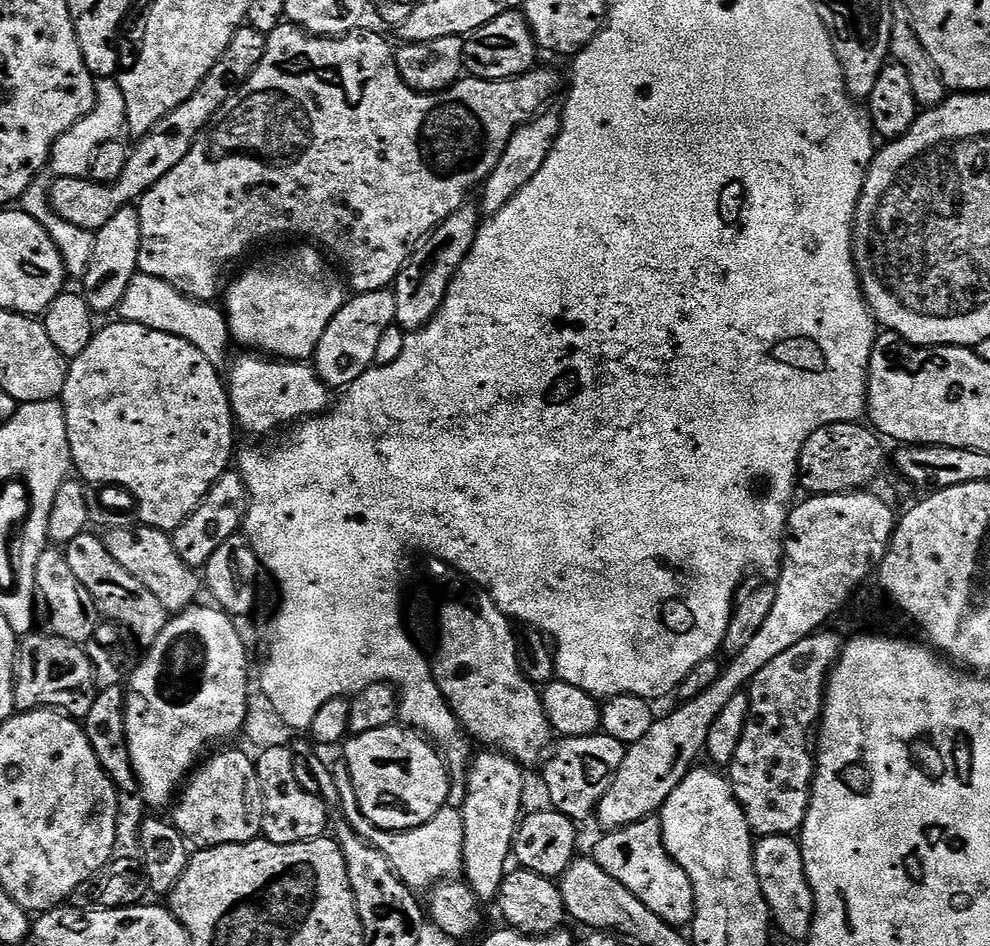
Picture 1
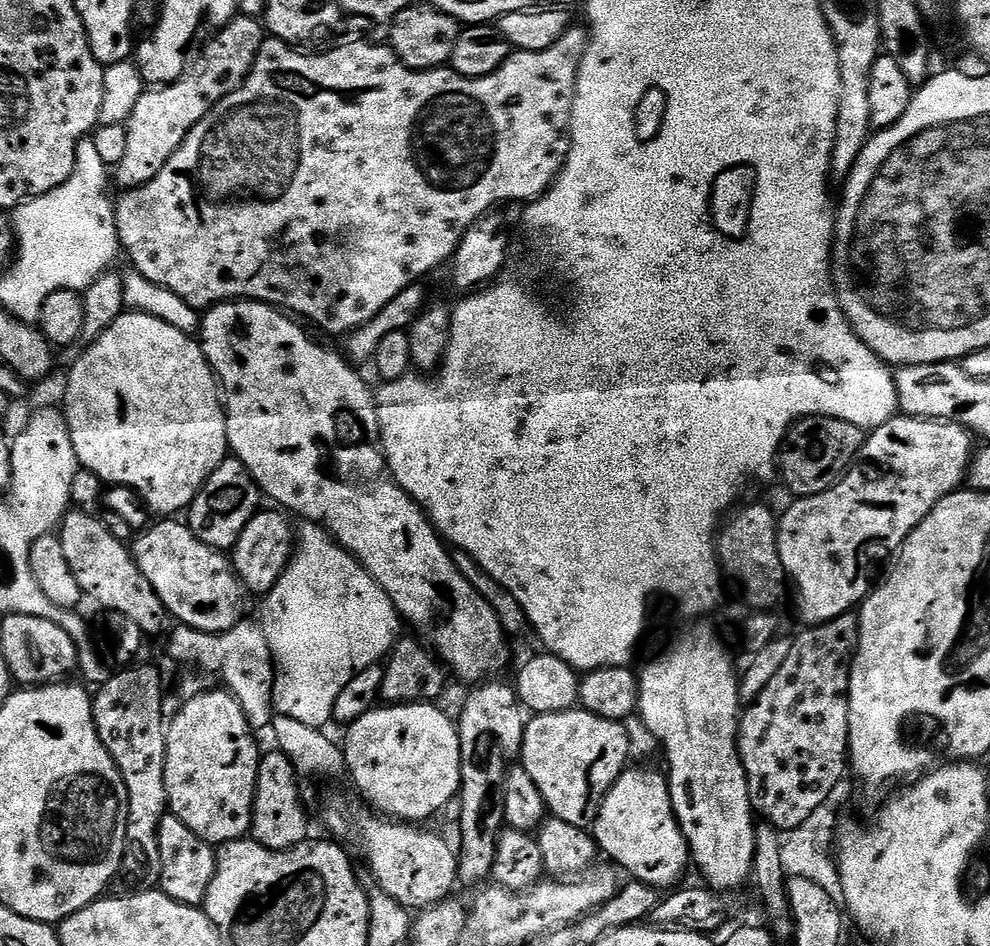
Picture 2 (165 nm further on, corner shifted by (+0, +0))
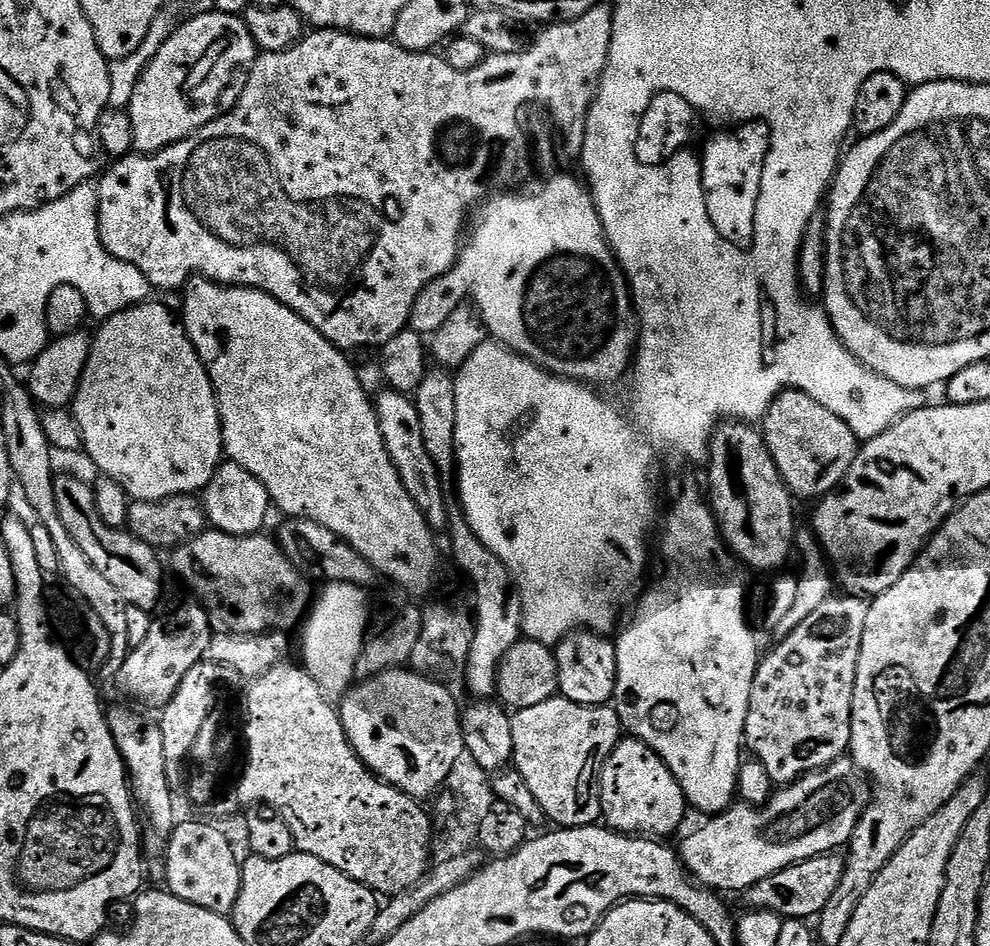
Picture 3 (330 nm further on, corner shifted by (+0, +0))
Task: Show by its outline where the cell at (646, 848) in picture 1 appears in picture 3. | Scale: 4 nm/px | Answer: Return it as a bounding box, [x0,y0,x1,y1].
[600,738,690,838]

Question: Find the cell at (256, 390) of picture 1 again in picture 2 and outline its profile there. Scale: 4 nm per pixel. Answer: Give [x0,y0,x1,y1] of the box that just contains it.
[198,298,509,682]

